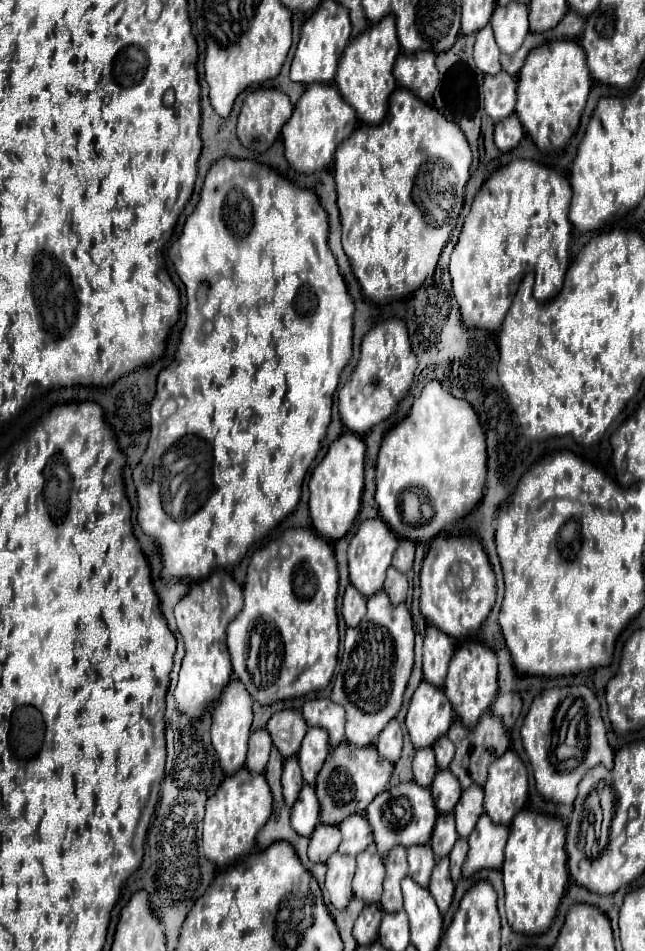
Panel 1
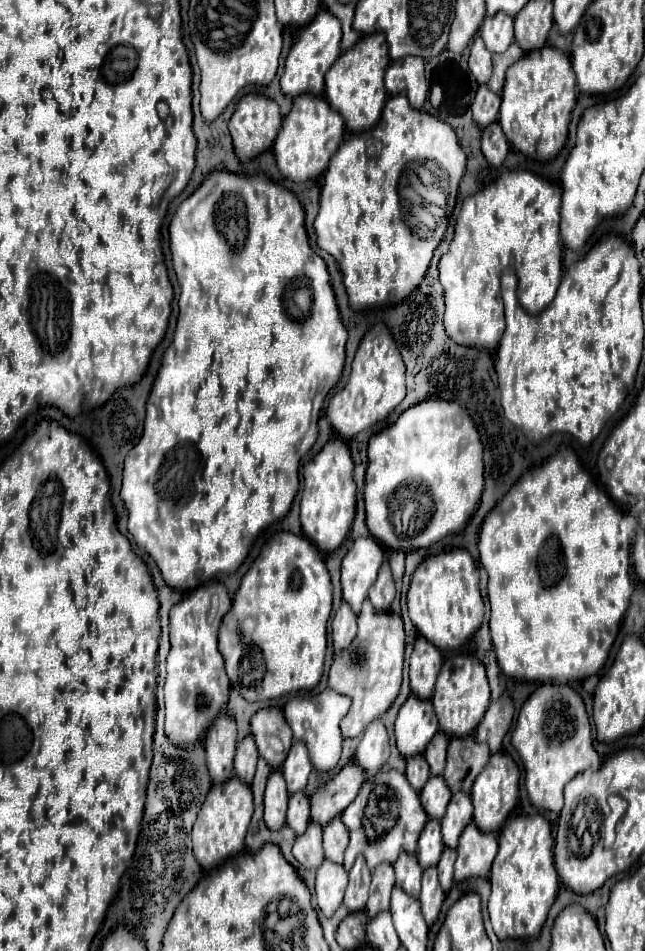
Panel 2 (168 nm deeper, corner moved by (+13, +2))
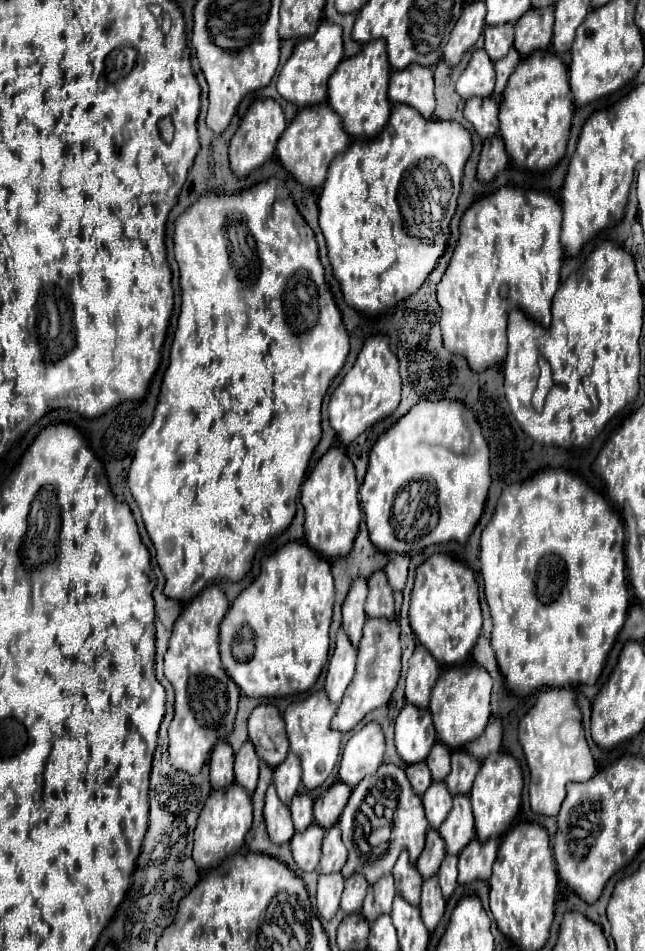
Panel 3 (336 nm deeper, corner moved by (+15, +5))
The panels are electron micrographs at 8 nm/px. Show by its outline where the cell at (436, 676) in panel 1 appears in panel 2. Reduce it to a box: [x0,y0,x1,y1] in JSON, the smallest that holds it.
[409,637,443,699]

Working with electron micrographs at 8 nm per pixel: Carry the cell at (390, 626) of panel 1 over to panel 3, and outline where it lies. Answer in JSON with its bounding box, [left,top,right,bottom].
[331,618,401,732]

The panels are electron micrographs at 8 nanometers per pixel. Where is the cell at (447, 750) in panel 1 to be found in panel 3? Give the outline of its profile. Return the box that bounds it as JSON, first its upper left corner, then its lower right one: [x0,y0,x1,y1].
[425,742,451,780]

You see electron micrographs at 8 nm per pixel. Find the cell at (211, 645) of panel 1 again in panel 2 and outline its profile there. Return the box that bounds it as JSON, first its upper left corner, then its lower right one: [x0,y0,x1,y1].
[165,581,231,749]

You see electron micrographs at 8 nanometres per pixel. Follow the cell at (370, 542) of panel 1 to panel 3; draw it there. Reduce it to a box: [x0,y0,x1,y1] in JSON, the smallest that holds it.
[343,576,369,646]

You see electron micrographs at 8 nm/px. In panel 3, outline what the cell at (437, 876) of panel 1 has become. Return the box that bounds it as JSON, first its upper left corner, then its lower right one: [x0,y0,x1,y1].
[419,876,445,932]

